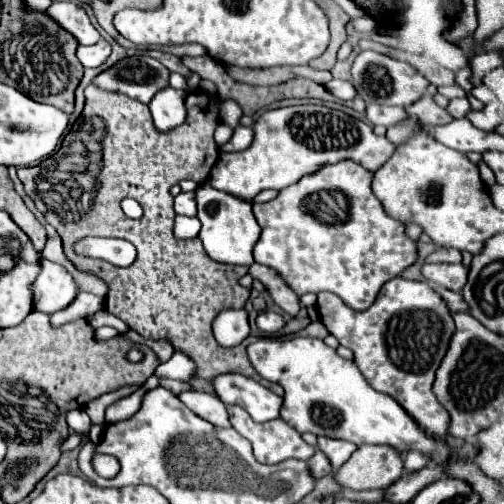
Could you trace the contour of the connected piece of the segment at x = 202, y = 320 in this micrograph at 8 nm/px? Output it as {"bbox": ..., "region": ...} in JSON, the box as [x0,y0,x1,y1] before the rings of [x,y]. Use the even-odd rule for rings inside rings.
{"bbox":[18,56,336,396],"region":[[[182,56],[180,60],[202,80],[214,82],[218,90],[216,94],[206,94],[202,90],[188,94],[188,116],[184,124],[160,132],[156,130],[146,104],[128,96],[102,92],[90,84],[84,92],[84,110],[72,130],[64,136],[60,150],[34,168],[18,168],[18,178],[46,222],[60,234],[66,258],[80,272],[94,274],[106,282],[106,310],[124,320],[128,328],[136,330],[140,336],[170,342],[176,352],[186,354],[196,364],[196,372],[188,380],[192,390],[214,392],[212,380],[216,376],[236,372],[254,378],[282,396],[284,390],[278,384],[272,384],[254,372],[246,356],[246,346],[252,340],[244,340],[234,348],[224,348],[216,342],[212,334],[214,318],[222,310],[242,308],[250,296],[250,290],[240,284],[240,278],[248,268],[214,262],[206,256],[198,238],[178,240],[174,236],[172,226],[176,214],[170,188],[186,178],[196,184],[206,182],[218,160],[214,130],[220,124],[220,102],[234,98],[246,116],[254,116],[260,108],[284,98],[318,98],[332,102],[336,102],[336,98],[322,84],[308,78],[292,78],[278,86],[252,86],[230,78],[226,68],[210,56]],[[124,198],[140,198],[140,204],[144,206],[144,216],[140,220],[124,216],[120,208]],[[82,236],[114,236],[128,240],[136,246],[138,258],[128,268],[118,268],[104,260],[76,256],[72,244]]]}

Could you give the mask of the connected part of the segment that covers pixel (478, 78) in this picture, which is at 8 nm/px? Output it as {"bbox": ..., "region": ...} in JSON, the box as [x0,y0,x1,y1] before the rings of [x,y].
{"bbox":[470,50,502,85],"region":[[[494,50],[470,58],[470,70],[472,70],[470,80],[473,85],[480,85],[484,74],[488,74],[490,70],[494,70],[498,66],[502,66],[502,58],[500,58],[500,52],[494,52]]]}

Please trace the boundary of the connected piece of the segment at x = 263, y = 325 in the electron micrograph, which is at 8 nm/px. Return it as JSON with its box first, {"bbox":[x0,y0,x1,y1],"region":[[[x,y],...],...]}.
{"bbox":[256,310,284,332],"region":[[[264,310],[258,314],[256,318],[256,326],[264,332],[278,332],[284,328],[284,318],[278,314],[278,312],[270,312],[270,310]]]}

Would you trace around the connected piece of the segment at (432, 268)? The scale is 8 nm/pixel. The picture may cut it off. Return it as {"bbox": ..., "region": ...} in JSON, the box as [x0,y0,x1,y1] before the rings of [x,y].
{"bbox":[422,264,468,292],"region":[[[422,264],[422,274],[426,280],[440,284],[452,292],[460,292],[466,284],[466,276],[468,276],[468,268],[464,268],[462,264]]]}

